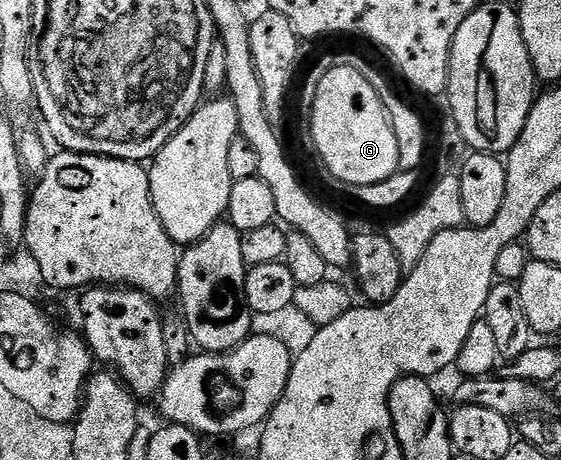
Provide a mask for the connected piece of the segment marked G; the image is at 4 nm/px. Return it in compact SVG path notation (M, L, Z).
M328 67L321 73L322 80L314 91L314 104L310 107L310 135L314 138L314 147L323 165L340 182L347 183L350 189L376 185L398 173L400 149L396 149L396 133L392 133L390 118L386 115L376 89L368 85L368 77L351 67Z

